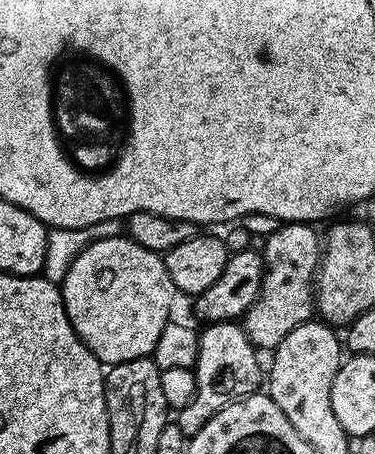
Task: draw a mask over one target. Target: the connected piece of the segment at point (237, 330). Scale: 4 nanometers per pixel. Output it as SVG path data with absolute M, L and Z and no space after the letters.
M210 322L199 334L199 356L195 367L196 390L186 406L175 414L177 427L186 436L192 436L218 414L227 404L245 398L258 389L257 374L262 373L259 361L256 360L257 347L245 334L244 325L237 322Z

